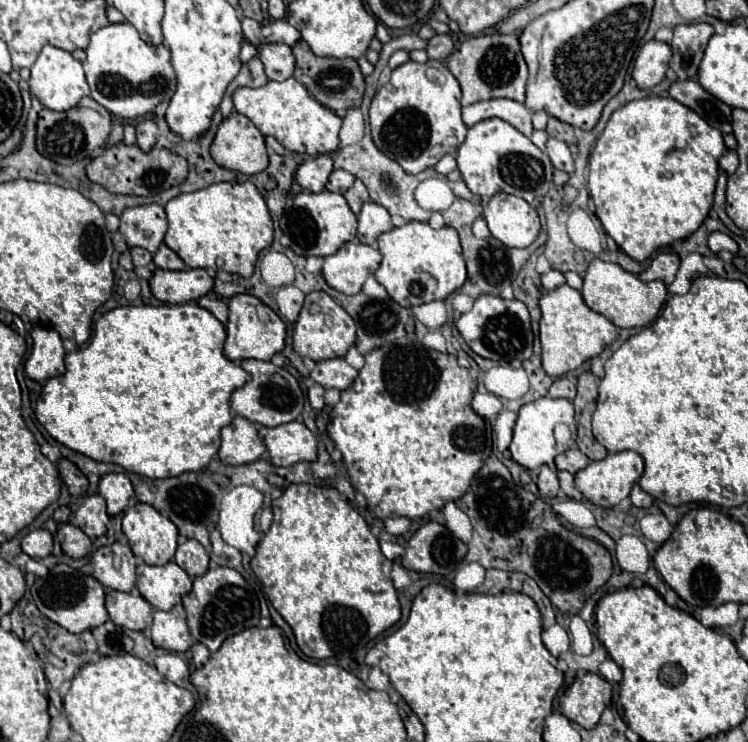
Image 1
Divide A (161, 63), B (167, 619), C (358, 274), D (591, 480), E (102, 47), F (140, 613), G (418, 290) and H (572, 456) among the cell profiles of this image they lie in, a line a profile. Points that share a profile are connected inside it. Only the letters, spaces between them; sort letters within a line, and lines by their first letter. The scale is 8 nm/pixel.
A E
B
C
D
F
G
H

